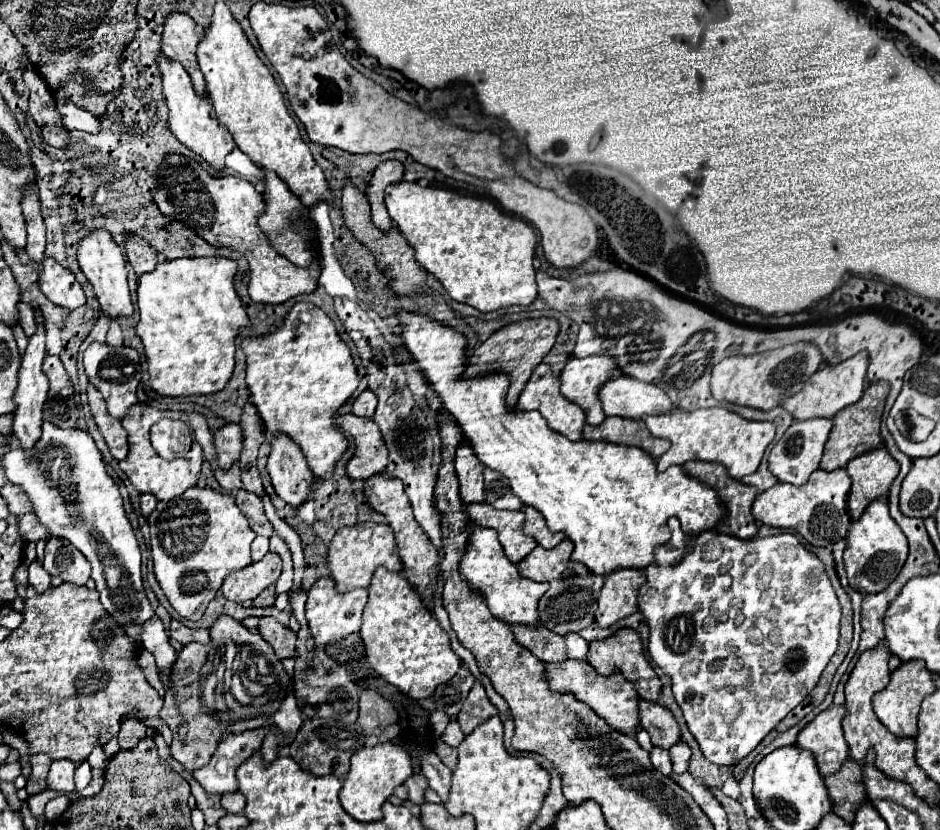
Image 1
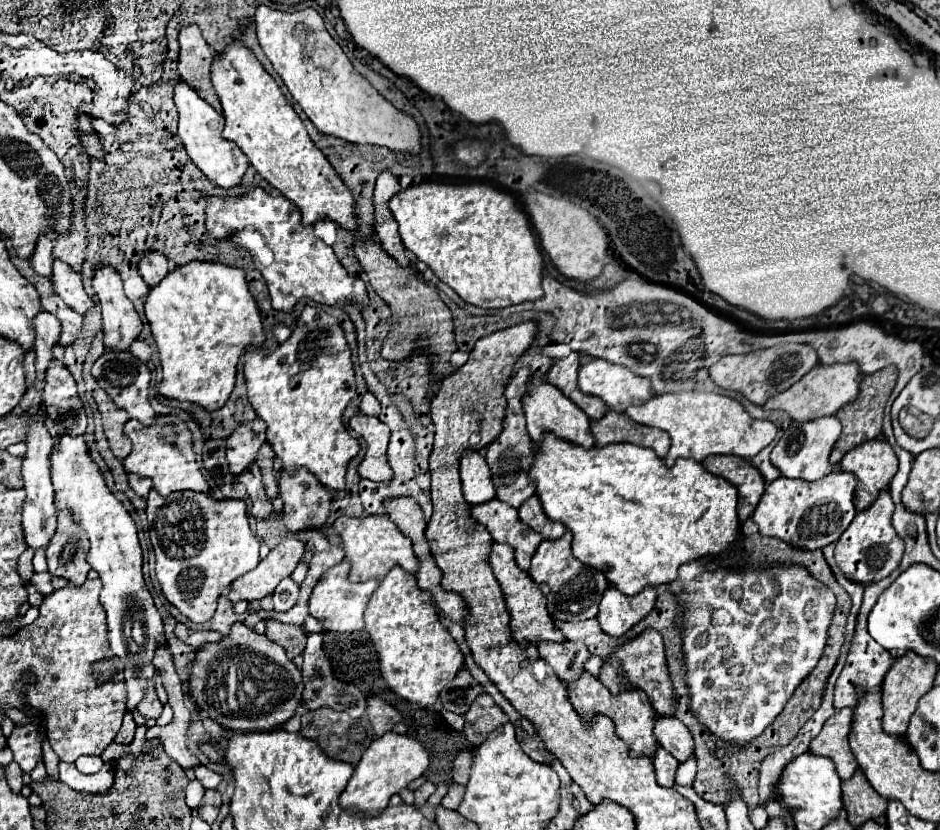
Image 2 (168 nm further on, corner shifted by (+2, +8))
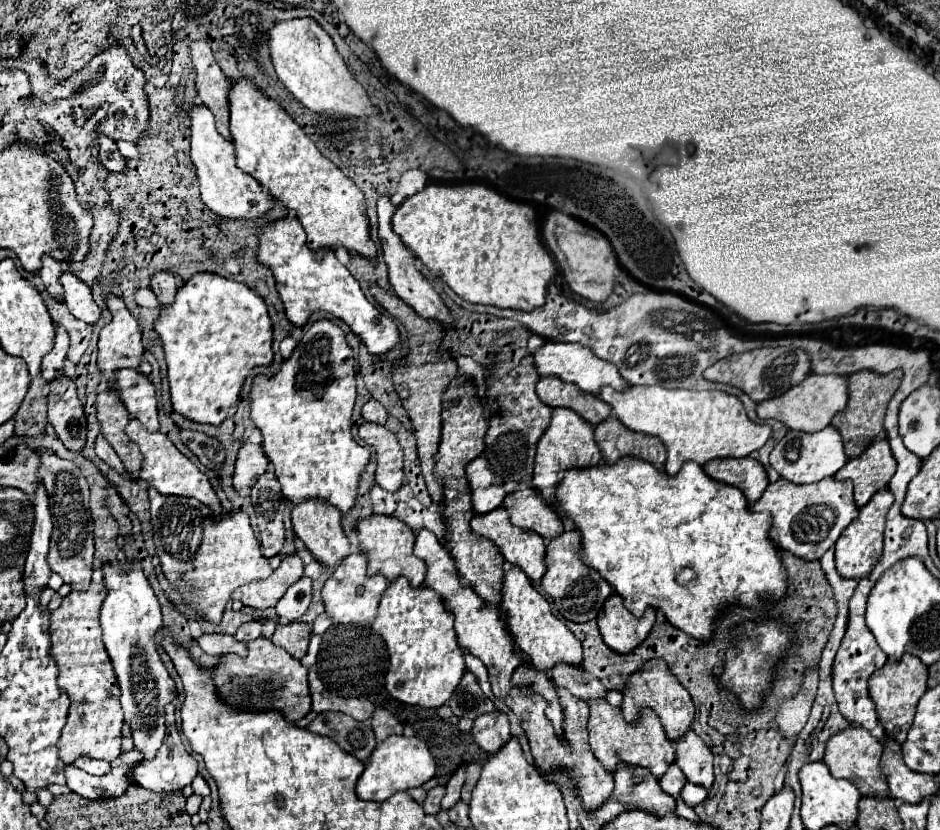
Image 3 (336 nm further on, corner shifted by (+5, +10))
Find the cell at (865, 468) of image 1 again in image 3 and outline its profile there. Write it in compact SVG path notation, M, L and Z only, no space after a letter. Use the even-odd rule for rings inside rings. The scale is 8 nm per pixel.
M878 439L860 457L850 459L834 477L838 481L850 479L854 483L856 505L864 507L876 491L888 485L894 471L896 461L890 453L890 445L886 439Z

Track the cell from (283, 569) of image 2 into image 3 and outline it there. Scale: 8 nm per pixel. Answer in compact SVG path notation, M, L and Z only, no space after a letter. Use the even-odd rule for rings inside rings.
M296 553L286 555L282 559L280 567L268 579L254 581L254 583L248 583L248 585L236 589L232 599L238 599L244 605L256 607L256 609L274 607L282 599L286 589L290 585L294 585L302 575L304 575L302 559Z

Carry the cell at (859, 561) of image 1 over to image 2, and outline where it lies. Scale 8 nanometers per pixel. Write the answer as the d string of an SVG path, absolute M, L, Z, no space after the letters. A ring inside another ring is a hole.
M883 489L869 509L855 515L851 527L847 527L845 535L837 541L835 561L847 579L857 583L881 581L899 565L901 555L905 551L905 543L903 539L899 539L899 535L895 535L895 529L891 527L891 515L893 515L891 497L889 491Z

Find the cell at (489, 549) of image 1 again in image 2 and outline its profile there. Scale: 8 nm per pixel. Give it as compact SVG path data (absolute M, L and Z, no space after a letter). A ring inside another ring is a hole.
M491 543L489 551L489 565L499 581L499 587L503 591L503 599L507 605L507 611L511 615L511 631L519 643L537 643L537 641L565 641L561 631L553 629L553 621L547 613L547 597L539 583L535 583L523 569L515 563L515 553L505 543Z

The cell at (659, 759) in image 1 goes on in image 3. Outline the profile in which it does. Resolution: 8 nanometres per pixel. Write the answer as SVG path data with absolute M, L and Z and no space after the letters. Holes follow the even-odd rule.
M670 765L668 773L660 779L660 787L662 787L662 791L668 793L670 797L678 799L678 797L680 797L680 789L684 787L684 781L686 781L686 777L684 777L684 773L680 771L680 767Z

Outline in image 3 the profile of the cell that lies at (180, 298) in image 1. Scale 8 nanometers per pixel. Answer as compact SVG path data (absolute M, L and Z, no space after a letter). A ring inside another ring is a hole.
M196 273L176 293L176 301L162 307L162 315L156 321L156 333L162 337L164 353L168 361L168 383L174 403L174 411L194 423L220 425L232 417L240 403L240 391L254 367L268 367L274 359L272 353L272 321L268 317L266 303L248 285L214 275Z

